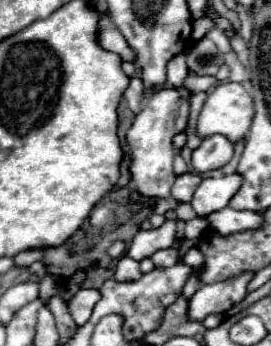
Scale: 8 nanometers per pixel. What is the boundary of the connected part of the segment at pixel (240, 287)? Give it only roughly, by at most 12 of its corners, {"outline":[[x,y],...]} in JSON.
{"outline":[[253,272],[199,288],[189,318],[223,314],[245,298]]}

